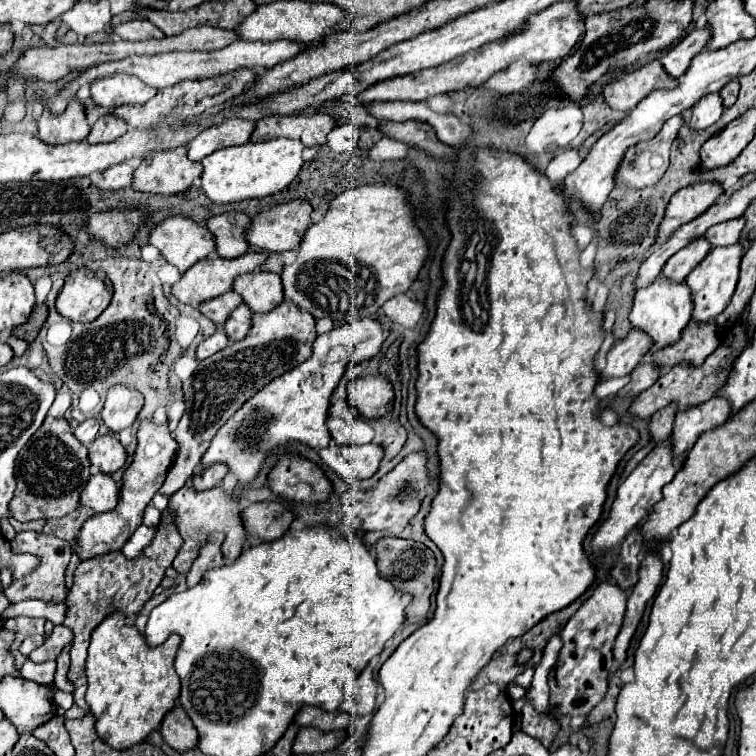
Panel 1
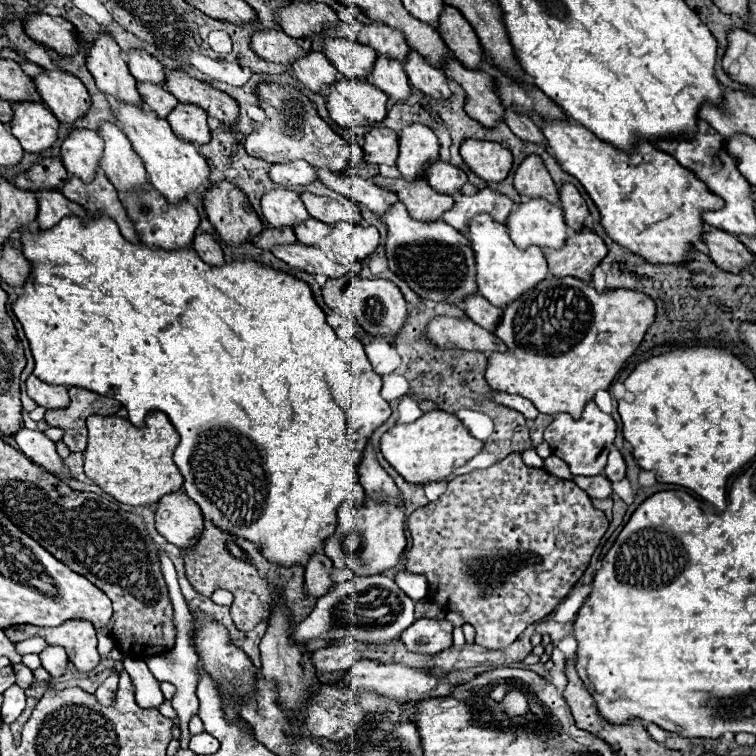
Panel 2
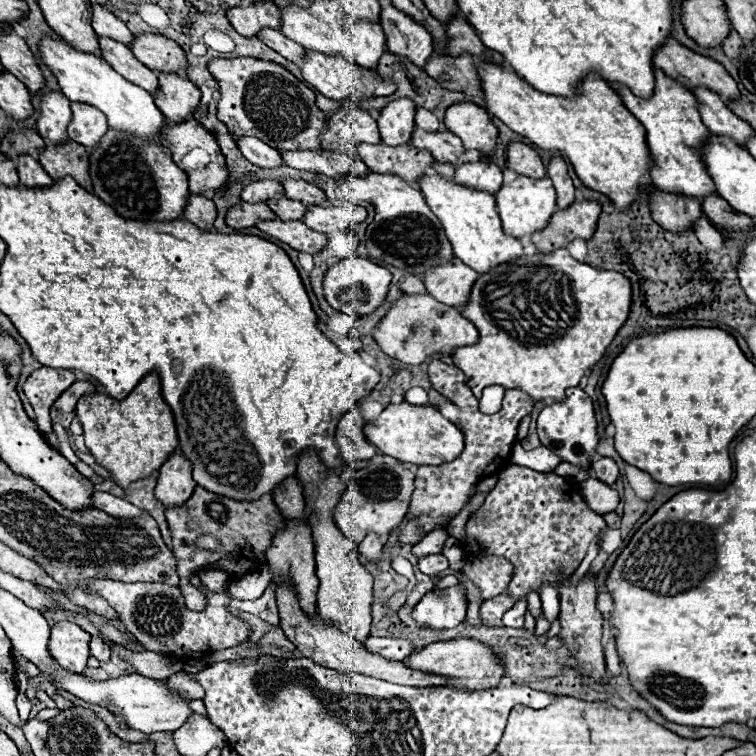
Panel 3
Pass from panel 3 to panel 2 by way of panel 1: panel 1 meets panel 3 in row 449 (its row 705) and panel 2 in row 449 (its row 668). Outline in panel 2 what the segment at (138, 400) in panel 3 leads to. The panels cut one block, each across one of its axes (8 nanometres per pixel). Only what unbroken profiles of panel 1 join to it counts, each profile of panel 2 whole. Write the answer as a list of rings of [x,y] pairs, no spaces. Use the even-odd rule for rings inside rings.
[[[150,412],[144,418],[142,428],[130,424],[126,418],[120,418],[120,416],[94,414],[86,418],[86,428],[88,428],[88,448],[84,450],[84,472],[88,478],[94,480],[94,484],[98,484],[104,492],[114,496],[118,502],[130,504],[130,506],[148,506],[148,504],[156,504],[164,494],[170,494],[182,488],[182,474],[172,460],[180,438],[174,426],[170,424],[170,420],[166,418],[166,414]]]

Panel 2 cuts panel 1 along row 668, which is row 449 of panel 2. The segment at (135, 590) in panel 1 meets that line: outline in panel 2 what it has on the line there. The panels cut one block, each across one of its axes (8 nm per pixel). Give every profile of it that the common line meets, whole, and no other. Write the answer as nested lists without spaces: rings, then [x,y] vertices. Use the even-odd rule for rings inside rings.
[[[70,388],[70,404],[60,410],[46,410],[46,422],[50,426],[62,428],[64,438],[62,442],[72,452],[84,452],[86,448],[86,426],[84,420],[90,414],[112,416],[120,410],[120,402],[114,398],[100,396],[86,388]]]

